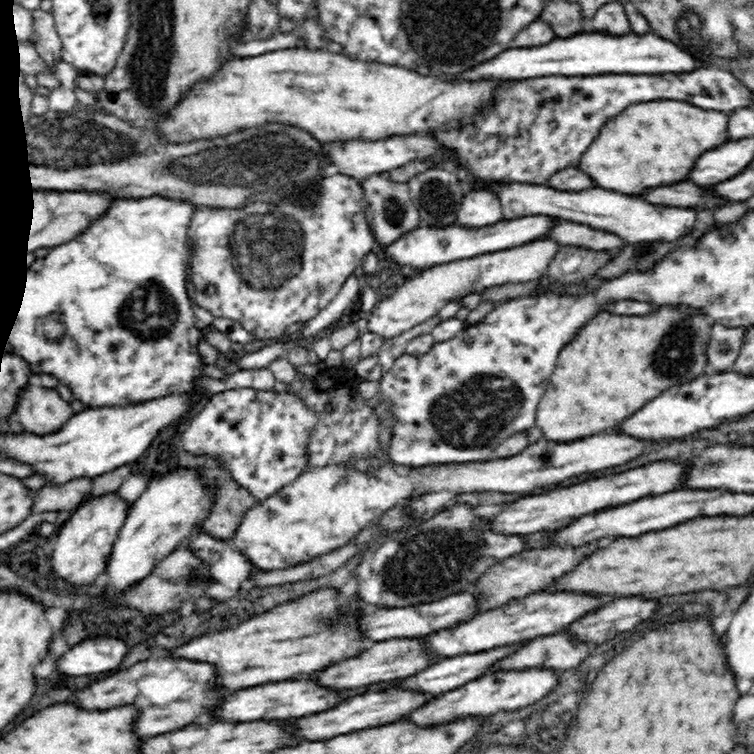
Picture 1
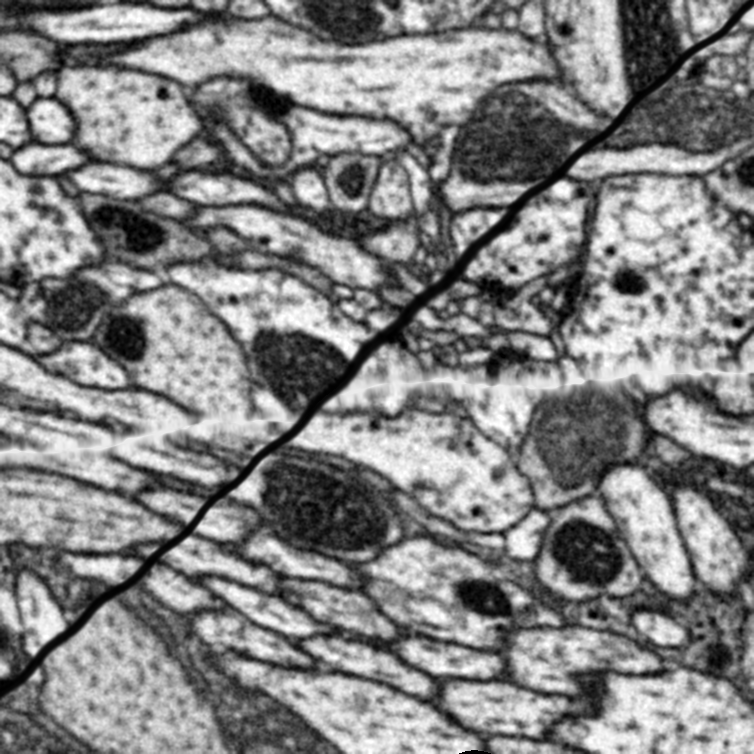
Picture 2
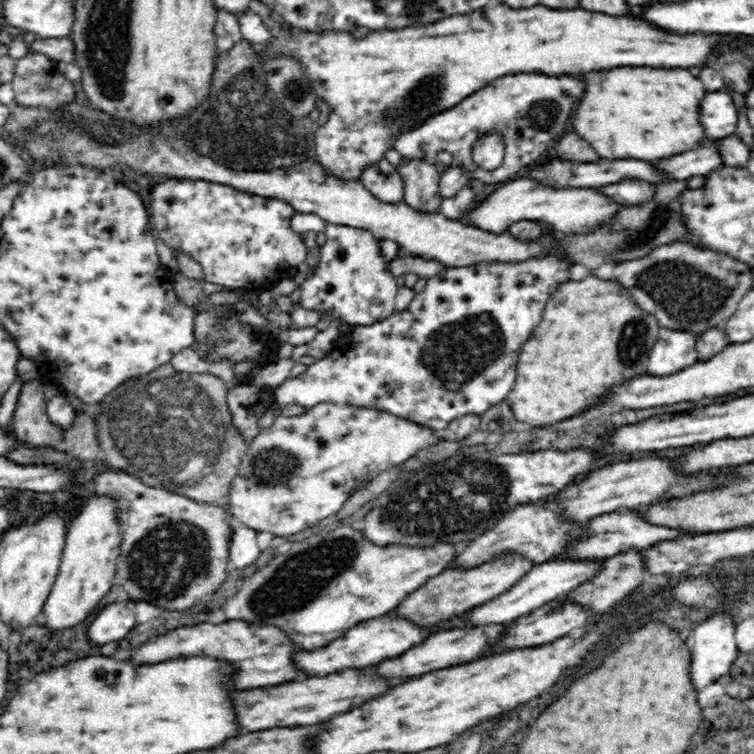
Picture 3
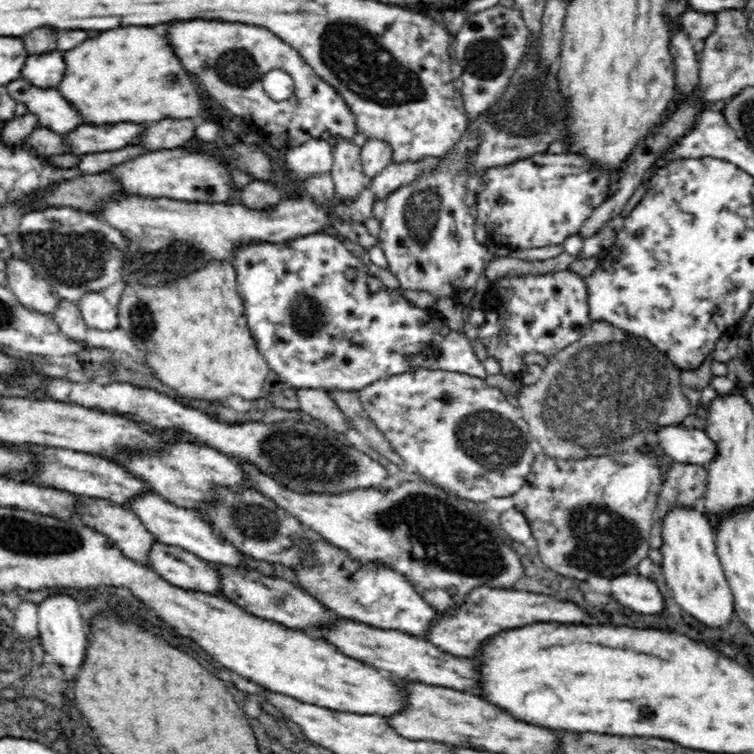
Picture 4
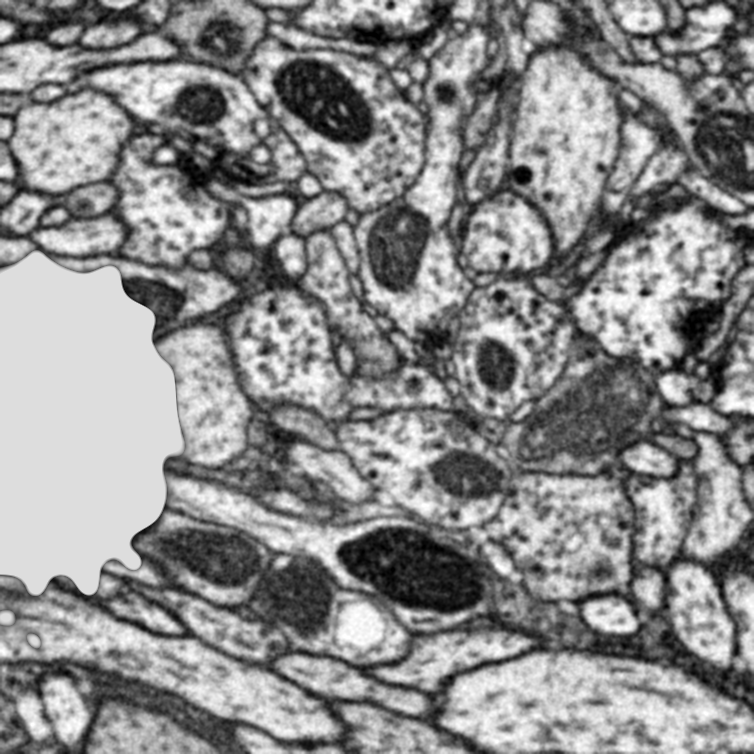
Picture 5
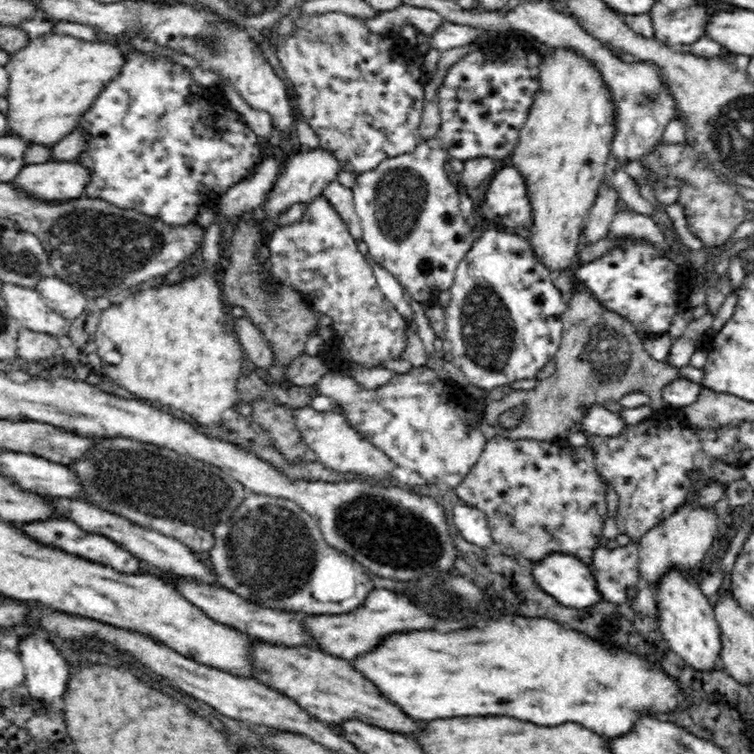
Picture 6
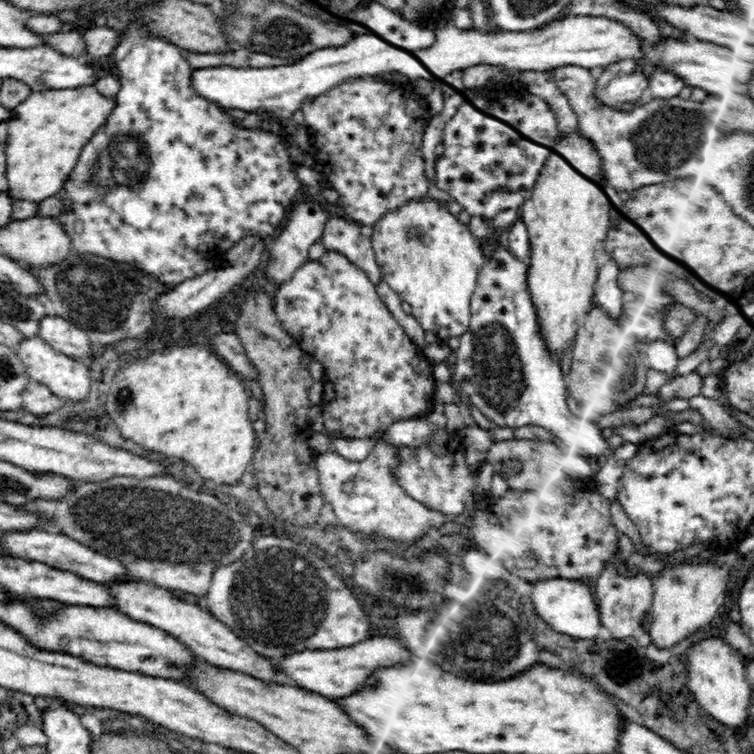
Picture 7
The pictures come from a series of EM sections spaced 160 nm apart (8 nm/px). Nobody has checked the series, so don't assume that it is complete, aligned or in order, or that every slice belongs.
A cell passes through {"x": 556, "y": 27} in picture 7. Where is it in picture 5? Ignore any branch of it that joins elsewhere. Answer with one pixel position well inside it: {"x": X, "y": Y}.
{"x": 643, "y": 16}

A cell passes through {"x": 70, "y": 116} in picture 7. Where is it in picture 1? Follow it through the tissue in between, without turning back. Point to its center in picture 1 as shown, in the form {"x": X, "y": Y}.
{"x": 651, "y": 145}

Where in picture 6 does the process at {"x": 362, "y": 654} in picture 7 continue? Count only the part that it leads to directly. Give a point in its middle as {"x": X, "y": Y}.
{"x": 348, "y": 636}

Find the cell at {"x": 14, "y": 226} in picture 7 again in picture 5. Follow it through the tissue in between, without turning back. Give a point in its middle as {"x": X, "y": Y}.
{"x": 105, "y": 235}

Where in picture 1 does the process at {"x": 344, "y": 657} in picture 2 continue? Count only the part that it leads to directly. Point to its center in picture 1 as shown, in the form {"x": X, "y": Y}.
{"x": 363, "y": 712}

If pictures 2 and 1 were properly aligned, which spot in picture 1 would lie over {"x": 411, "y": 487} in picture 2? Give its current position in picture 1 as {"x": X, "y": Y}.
{"x": 365, "y": 523}

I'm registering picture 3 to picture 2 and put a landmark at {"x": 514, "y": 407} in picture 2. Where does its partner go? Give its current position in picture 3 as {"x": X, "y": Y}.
{"x": 234, "y": 416}

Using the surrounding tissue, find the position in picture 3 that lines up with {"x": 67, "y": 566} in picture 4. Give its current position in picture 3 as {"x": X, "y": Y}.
{"x": 701, "y": 603}

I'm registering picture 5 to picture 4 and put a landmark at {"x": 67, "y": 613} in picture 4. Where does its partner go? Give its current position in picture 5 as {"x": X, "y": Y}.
{"x": 62, "y": 676}

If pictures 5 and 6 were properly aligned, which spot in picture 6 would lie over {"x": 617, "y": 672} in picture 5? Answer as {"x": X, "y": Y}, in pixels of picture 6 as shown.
{"x": 589, "y": 650}

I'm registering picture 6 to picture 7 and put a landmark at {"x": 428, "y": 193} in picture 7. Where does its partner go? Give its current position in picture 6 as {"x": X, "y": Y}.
{"x": 415, "y": 149}

